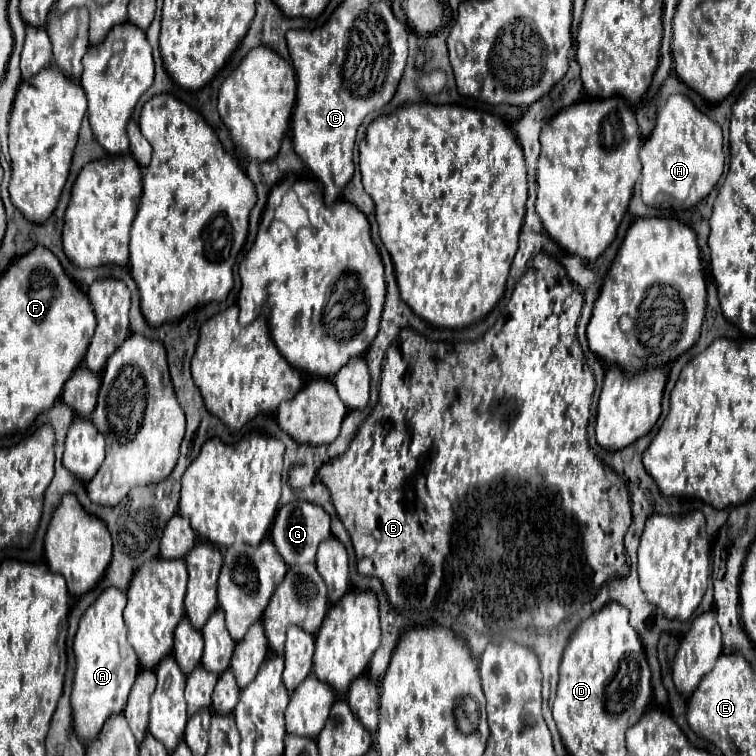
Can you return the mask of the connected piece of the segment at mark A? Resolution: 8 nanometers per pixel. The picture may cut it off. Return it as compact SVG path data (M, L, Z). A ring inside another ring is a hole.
M105 589L79 621L79 629L73 641L77 669L71 707L73 707L73 729L83 743L99 735L105 719L111 713L123 711L127 695L139 671L137 655L133 647L127 643L127 629L123 623L125 603L127 599L121 589Z

